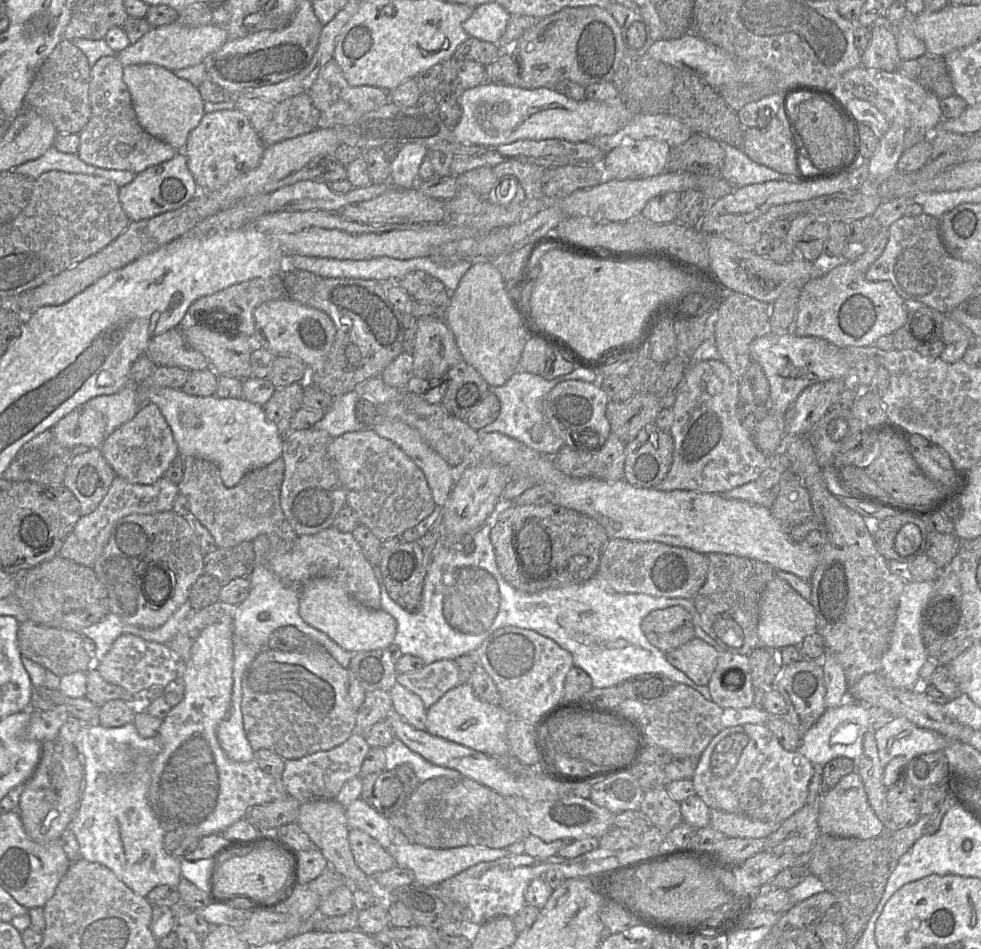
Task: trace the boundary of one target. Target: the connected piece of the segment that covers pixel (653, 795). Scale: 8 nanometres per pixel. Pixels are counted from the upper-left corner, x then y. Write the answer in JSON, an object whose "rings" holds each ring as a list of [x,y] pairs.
{"rings":[[[666,788],[645,790],[640,810],[660,829],[672,830],[683,822],[680,803],[672,798]]]}

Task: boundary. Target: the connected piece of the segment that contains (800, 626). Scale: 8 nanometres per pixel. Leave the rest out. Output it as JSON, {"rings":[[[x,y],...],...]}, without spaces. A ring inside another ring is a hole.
{"rings":[[[774,576],[765,586],[759,601],[757,634],[760,644],[775,649],[799,646],[807,635],[816,631],[816,614],[810,601],[804,599],[786,581]]]}

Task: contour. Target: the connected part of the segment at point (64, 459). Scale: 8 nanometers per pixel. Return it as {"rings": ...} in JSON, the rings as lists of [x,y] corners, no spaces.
{"rings":[[[45,430],[21,447],[2,477],[9,481],[61,485],[71,457],[71,449],[57,442],[52,430]]]}

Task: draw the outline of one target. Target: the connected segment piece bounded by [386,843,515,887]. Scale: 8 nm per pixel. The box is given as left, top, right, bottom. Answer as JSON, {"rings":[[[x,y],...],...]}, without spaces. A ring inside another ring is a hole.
{"rings":[[[414,843],[406,845],[392,844],[389,848],[386,848],[386,850],[394,858],[397,866],[409,869],[413,872],[415,882],[429,887],[434,887],[478,863],[490,862],[508,855],[515,855],[511,854],[506,848],[496,849],[482,845],[435,849]]]}

